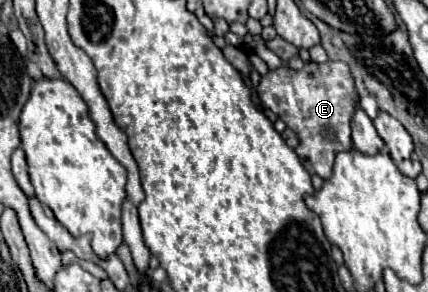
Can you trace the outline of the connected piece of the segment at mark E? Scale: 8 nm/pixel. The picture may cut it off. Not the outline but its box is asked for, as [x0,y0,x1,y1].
[257,60,359,180]

